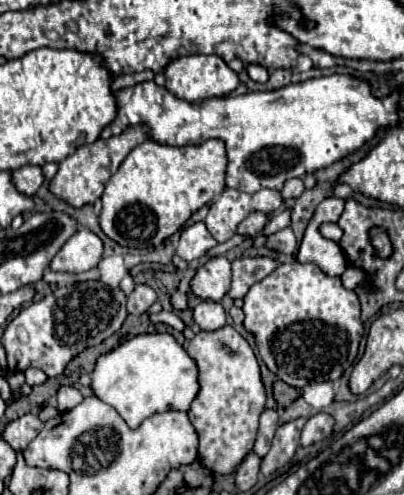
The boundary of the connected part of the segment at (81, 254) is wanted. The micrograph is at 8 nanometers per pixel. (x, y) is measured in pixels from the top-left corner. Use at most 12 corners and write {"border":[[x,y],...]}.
{"border":[[81,227],[57,251],[53,271],[83,273],[99,263],[101,239]]}

